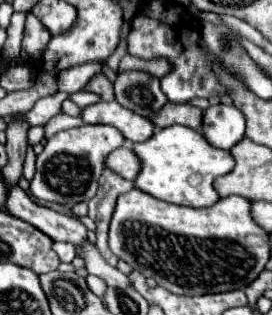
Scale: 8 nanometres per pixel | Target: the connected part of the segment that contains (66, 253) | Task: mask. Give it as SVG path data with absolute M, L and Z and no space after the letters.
M54 243L52 249L58 253L60 261L64 261L64 263L72 263L74 257L76 257L76 249L74 249L74 245L68 245L68 243Z

